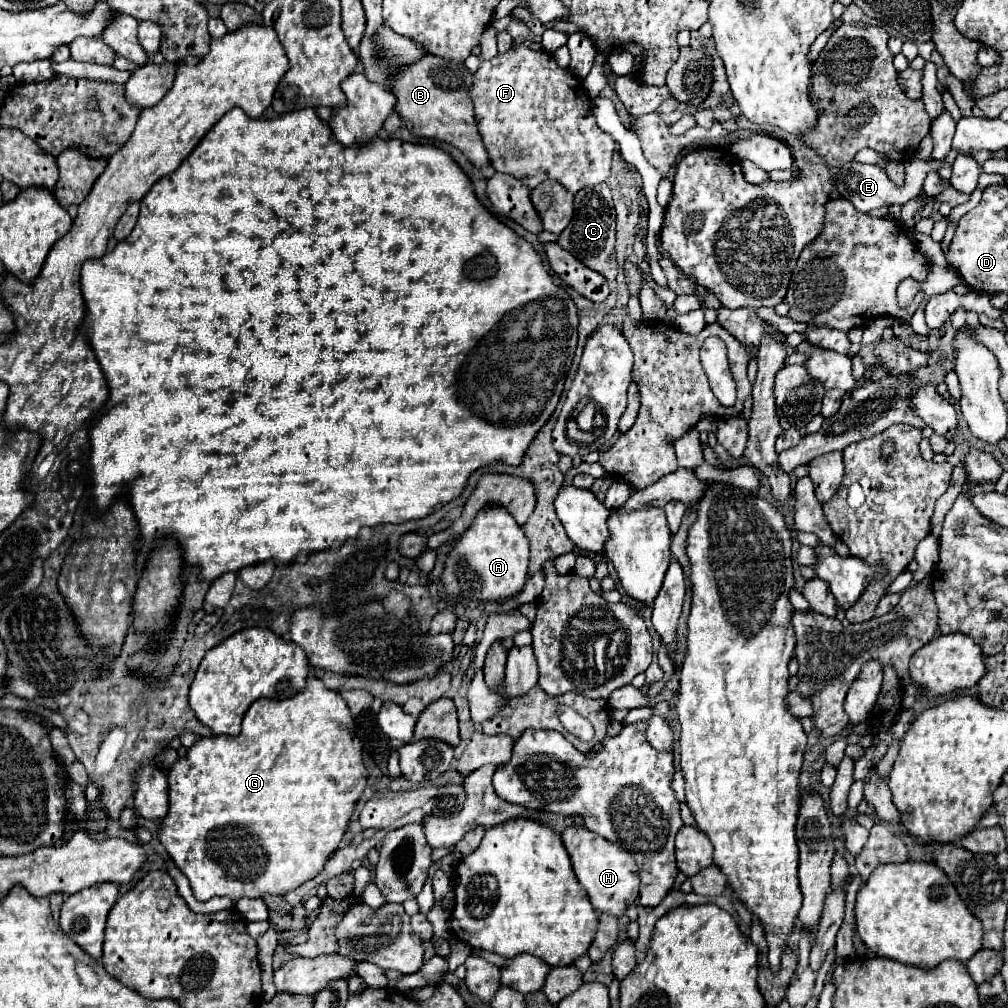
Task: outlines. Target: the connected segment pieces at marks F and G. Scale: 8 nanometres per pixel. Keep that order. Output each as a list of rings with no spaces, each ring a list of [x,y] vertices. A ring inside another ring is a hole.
[[[513,44],[511,50],[481,62],[469,94],[475,108],[477,128],[495,172],[511,174],[517,180],[523,180],[523,184],[529,188],[535,188],[543,180],[557,180],[569,192],[577,192],[585,186],[595,186],[607,180],[615,142],[597,126],[591,112],[591,100],[581,78],[571,74],[569,68],[559,68],[553,60],[553,54],[545,50],[533,50],[527,44]]]
[[[307,676],[305,688],[293,698],[285,698],[285,700],[261,698],[253,702],[243,718],[243,730],[237,738],[229,738],[229,736],[199,738],[199,742],[195,742],[195,746],[187,750],[187,758],[179,758],[173,764],[169,772],[169,814],[161,822],[159,840],[167,848],[175,866],[189,878],[197,900],[227,896],[233,902],[237,902],[241,898],[263,898],[265,894],[285,896],[287,892],[299,888],[303,882],[323,872],[327,860],[339,848],[339,842],[349,828],[351,814],[365,790],[367,776],[369,776],[363,764],[363,746],[353,730],[355,730],[355,718],[351,716],[349,706],[341,698],[341,694],[335,690],[329,690],[319,676]]]

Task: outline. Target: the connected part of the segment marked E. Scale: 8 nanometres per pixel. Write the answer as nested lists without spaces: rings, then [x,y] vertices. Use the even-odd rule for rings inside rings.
[[[951,150],[943,162],[933,162],[933,160],[927,160],[927,162],[925,162],[925,160],[907,161],[905,164],[906,177],[902,186],[897,186],[895,182],[891,182],[889,176],[887,176],[887,172],[885,172],[881,166],[851,162],[849,174],[847,174],[847,176],[841,176],[835,186],[837,186],[837,190],[841,192],[841,196],[847,198],[859,212],[869,212],[869,210],[873,210],[873,208],[881,208],[881,206],[905,204],[905,202],[909,202],[911,198],[915,198],[915,196],[921,192],[927,170],[937,170],[937,168],[941,168],[943,164],[953,165],[957,155],[959,155],[958,151]]]

